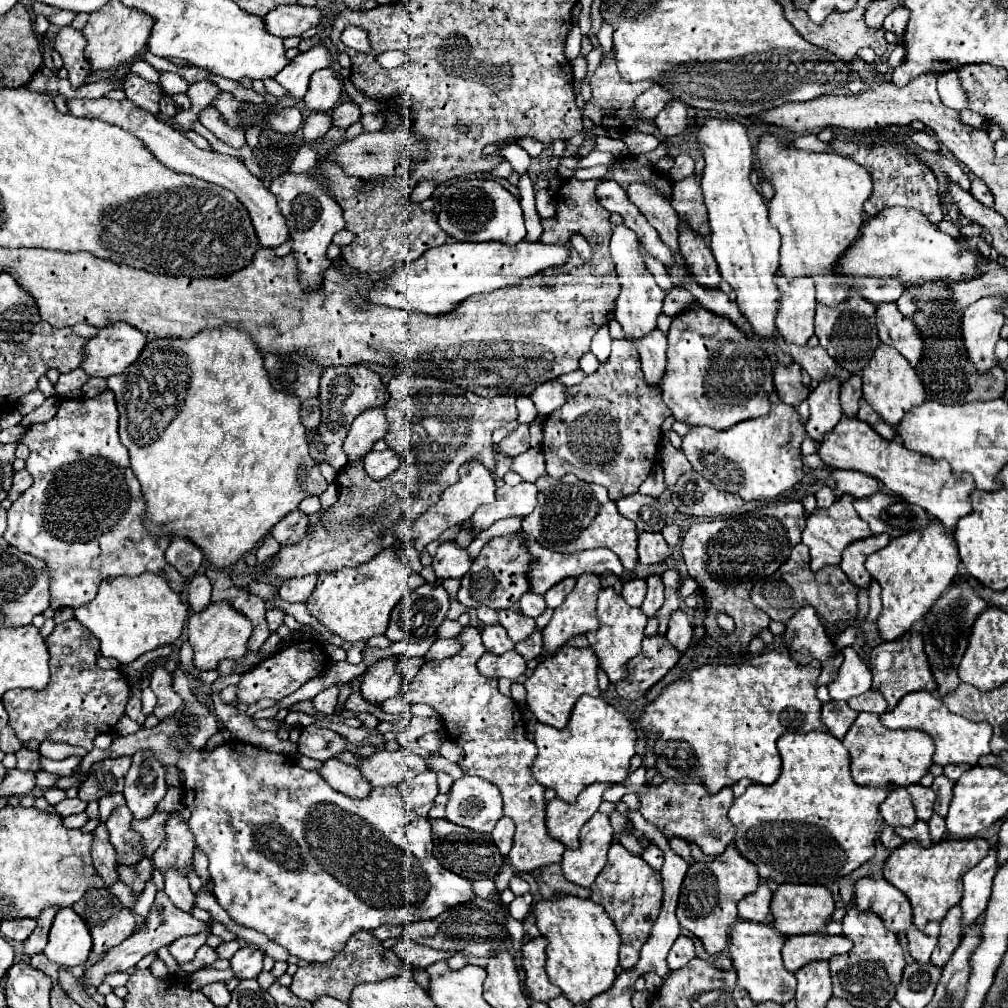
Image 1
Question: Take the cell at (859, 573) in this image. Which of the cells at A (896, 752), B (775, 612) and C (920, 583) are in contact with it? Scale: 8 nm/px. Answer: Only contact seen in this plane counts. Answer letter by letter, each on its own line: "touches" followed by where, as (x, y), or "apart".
A: apart
B: touches (847, 576)
C: touches (869, 555)

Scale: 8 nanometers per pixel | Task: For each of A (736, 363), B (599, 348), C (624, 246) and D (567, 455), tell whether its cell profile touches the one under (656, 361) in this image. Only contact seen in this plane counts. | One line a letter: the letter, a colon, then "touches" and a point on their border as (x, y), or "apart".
A: touches (665, 360)
B: apart
C: touches (644, 334)
D: touches (640, 365)

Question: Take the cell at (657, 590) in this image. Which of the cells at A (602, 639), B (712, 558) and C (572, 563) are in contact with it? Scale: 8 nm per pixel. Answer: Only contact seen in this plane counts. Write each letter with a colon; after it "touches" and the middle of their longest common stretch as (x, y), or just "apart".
A: touches (644, 612)
B: apart
C: apart

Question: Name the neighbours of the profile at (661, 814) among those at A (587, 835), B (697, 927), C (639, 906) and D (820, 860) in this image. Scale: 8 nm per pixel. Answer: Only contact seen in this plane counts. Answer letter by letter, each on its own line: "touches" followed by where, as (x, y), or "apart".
A: apart
B: touches (724, 850)
C: apart
D: touches (732, 820)

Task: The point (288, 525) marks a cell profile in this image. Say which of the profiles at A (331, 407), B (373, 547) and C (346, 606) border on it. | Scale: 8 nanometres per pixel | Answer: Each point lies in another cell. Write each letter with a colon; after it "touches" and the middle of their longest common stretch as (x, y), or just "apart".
A: apart
B: touches (298, 540)
C: apart

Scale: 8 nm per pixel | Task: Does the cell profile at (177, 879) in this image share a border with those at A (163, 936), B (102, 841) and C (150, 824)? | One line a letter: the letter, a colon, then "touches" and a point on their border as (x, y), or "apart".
A: touches (173, 903)
B: apart
C: apart

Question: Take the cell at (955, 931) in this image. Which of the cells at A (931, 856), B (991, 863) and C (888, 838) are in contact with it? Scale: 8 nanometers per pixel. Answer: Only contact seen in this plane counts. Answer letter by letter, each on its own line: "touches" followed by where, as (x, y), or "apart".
A: touches (948, 910)
B: touches (962, 916)
C: apart

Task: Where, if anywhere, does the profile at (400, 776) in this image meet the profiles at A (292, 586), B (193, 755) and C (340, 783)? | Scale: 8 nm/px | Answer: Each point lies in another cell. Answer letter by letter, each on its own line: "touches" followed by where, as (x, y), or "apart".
A: apart
B: touches (385, 786)
C: touches (358, 769)

